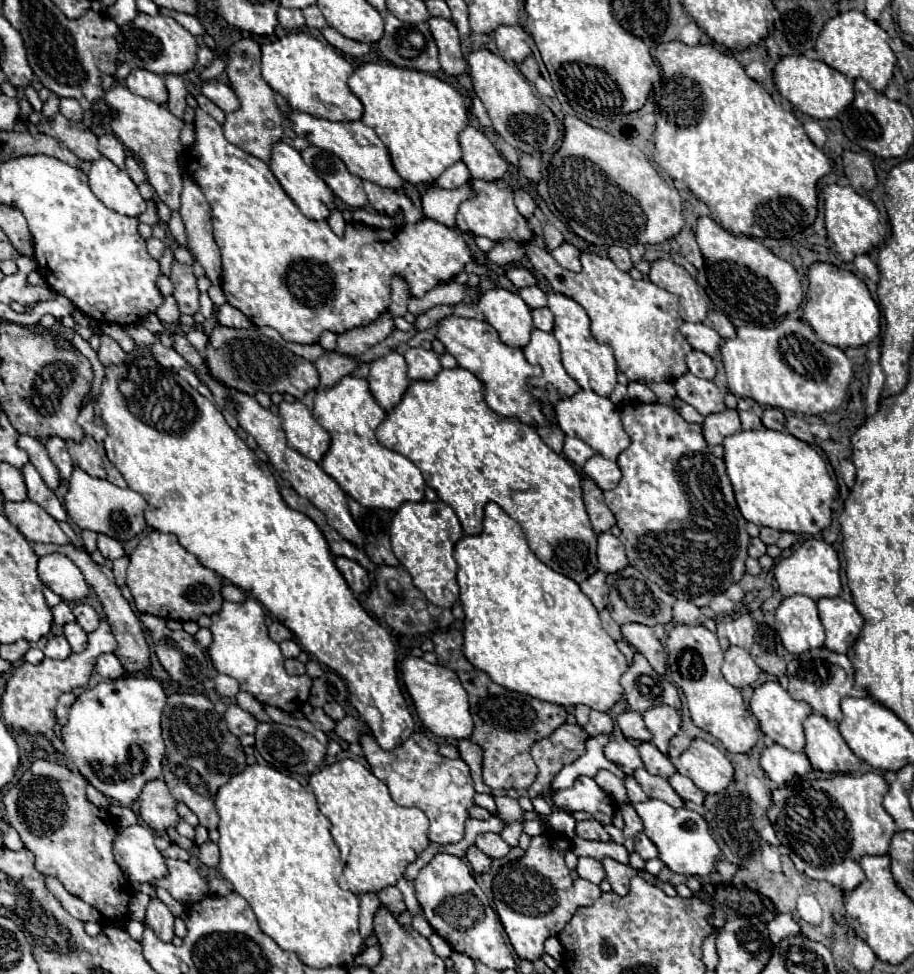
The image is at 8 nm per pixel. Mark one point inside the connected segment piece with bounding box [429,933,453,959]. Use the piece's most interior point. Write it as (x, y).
(440, 946)

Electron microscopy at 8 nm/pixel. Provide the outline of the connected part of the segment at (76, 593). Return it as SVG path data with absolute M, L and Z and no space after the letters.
M51 553L45 557L39 557L37 565L39 579L61 599L69 603L83 601L89 593L89 585L79 571L79 567L63 553Z

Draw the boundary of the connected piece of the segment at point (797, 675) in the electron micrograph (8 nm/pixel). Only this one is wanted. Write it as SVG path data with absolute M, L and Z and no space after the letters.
M817 647L809 649L787 665L787 675L789 675L789 695L793 699L805 701L811 705L813 711L825 715L831 721L841 721L841 699L843 697L867 697L867 689L857 689L855 687L855 675L853 675L853 665L847 655L839 655L835 651L829 651L827 647Z

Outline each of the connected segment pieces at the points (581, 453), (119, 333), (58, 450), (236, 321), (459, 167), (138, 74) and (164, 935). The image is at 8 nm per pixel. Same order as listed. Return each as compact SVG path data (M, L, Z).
M565 437L565 445L563 445L563 455L573 461L575 465L583 467L587 463L587 459L591 455L595 455L595 451L581 439L575 439L575 437Z
M103 323L101 325L101 331L105 335L111 335L111 339L115 339L119 343L119 347L123 347L125 353L131 353L135 349L135 341L129 337L129 333L125 331L123 325L117 325L117 323Z
M49 437L49 439L45 439L45 449L47 449L51 461L55 463L55 467L59 469L61 481L67 481L73 471L73 459L65 447L65 441L61 437Z
M225 303L223 307L219 307L217 319L219 319L221 325L227 325L227 327L241 327L241 329L245 329L245 327L247 327L245 323L249 323L249 319L247 319L239 309L231 307L229 303Z
M457 161L457 163L451 165L449 169L445 169L435 183L437 183L439 187L443 187L443 189L457 189L457 187L465 185L469 179L471 179L471 175L469 175L469 171L467 171L467 165L465 165L463 161Z
M135 69L131 75L125 79L125 85L131 93L141 95L145 99L151 99L153 103L165 105L167 103L167 89L163 85L163 77L155 75L147 69Z
M151 899L145 913L145 925L151 927L155 935L165 943L171 943L173 939L173 921L175 917L171 915L171 911L159 899Z

